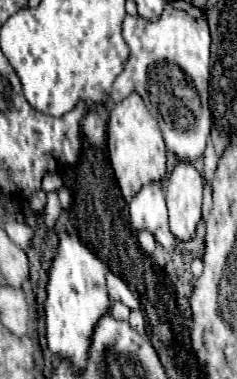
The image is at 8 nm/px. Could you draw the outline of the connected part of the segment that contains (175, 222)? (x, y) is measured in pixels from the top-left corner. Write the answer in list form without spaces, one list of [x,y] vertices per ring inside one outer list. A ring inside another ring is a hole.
[[[179,162],[167,180],[166,205],[171,232],[189,240],[201,220],[203,176],[191,162]]]

